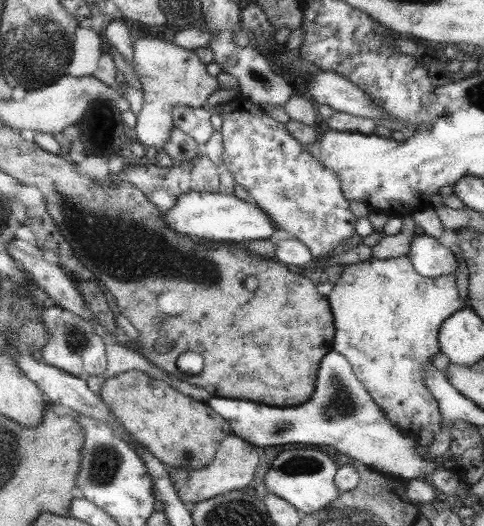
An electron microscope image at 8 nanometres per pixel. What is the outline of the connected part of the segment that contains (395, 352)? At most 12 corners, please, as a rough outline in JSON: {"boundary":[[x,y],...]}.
{"boundary":[[406,256],[347,264],[337,343],[409,437],[441,431],[423,369],[467,307]]}

